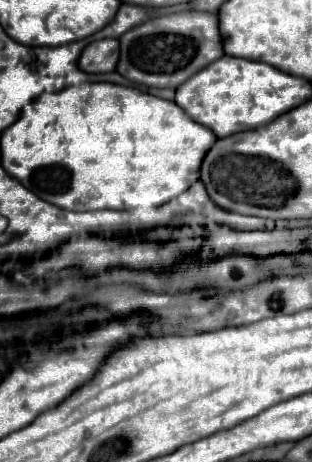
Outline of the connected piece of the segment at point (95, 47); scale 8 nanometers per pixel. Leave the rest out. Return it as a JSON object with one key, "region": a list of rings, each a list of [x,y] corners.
{"region":[[[118,39],[92,41],[80,55],[78,67],[84,73],[108,73],[116,69],[116,57],[120,57]]]}

